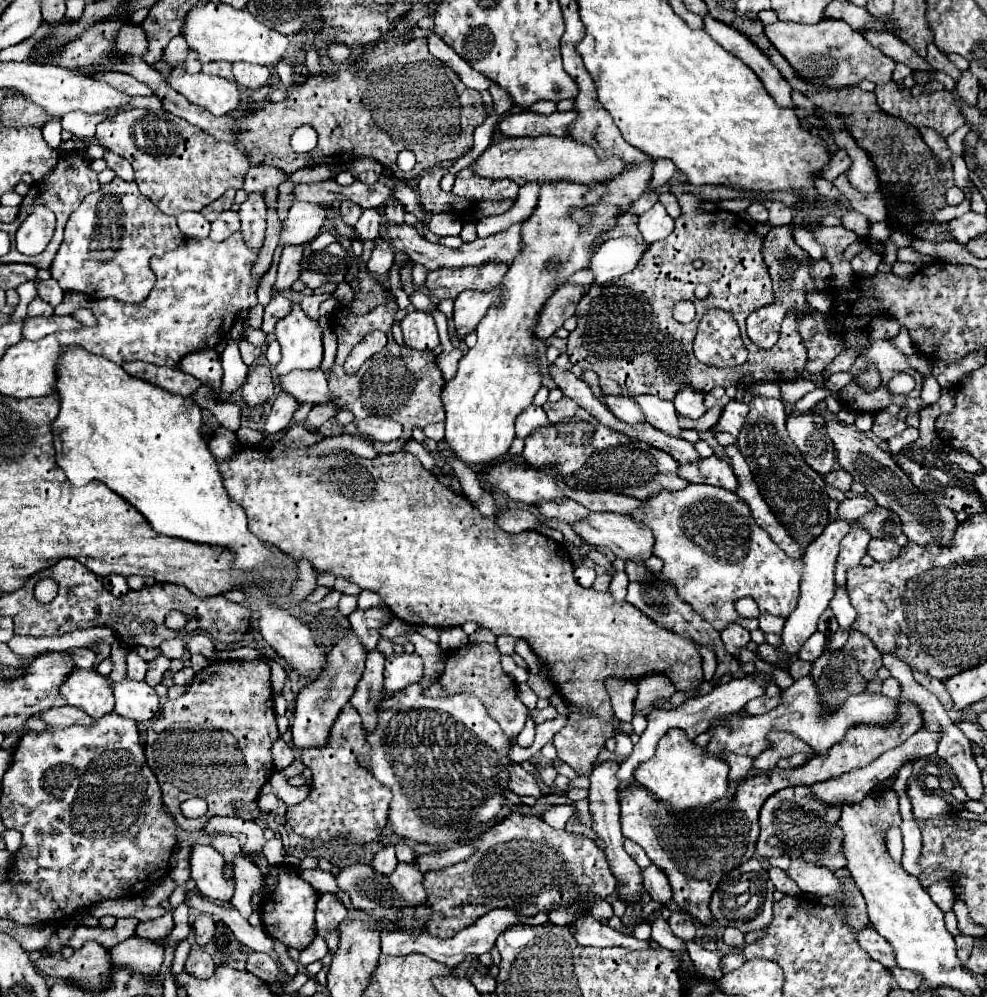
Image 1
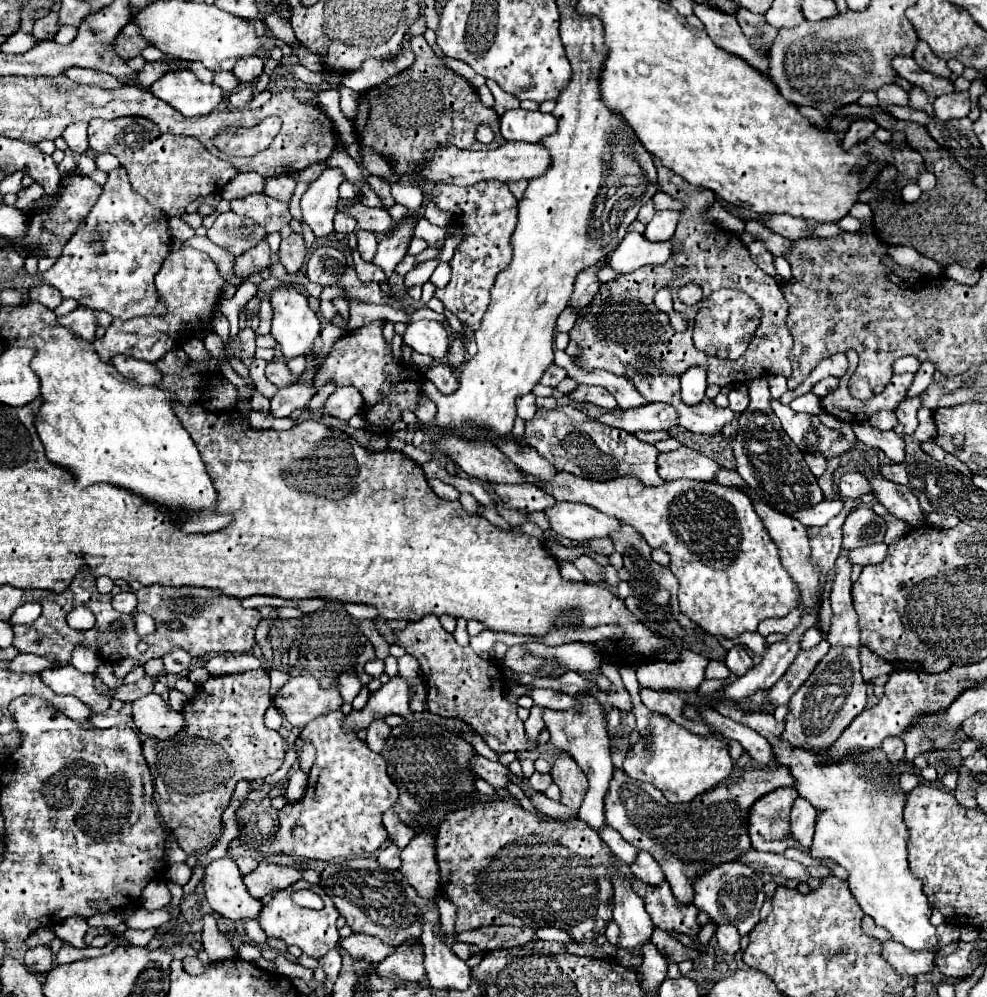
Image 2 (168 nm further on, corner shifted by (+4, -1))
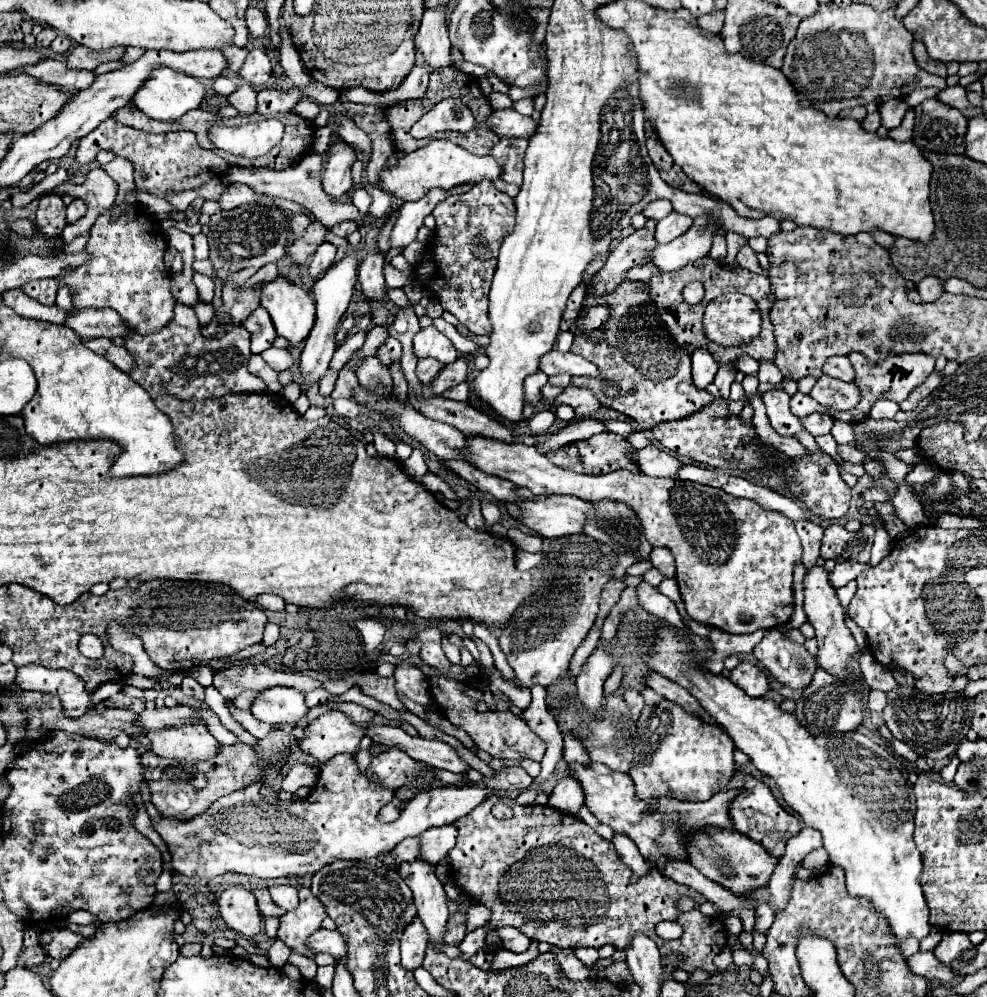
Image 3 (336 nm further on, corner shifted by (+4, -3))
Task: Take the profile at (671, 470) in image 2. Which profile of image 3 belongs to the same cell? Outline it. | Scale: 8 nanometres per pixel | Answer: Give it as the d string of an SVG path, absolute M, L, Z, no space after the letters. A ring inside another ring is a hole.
M656 444L646 446L642 450L636 450L638 466L642 474L648 476L662 476L662 478L676 478L676 472L684 468L684 462L676 456L668 454L668 450L660 450Z

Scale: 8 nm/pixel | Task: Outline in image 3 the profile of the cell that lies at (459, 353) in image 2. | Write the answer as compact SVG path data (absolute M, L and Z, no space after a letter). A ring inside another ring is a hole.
M456 358L452 364L446 364L444 370L440 370L436 380L432 382L432 392L442 394L444 390L464 382L466 376L468 376L468 362L464 358Z

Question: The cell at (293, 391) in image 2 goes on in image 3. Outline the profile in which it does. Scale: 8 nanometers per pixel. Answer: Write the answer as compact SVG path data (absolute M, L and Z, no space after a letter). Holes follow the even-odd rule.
M348 254L346 258L342 258L340 262L336 262L320 280L316 280L314 284L314 302L316 302L316 324L308 336L308 340L304 342L304 350L302 350L302 356L300 356L300 372L302 372L302 380L298 382L300 384L300 390L302 392L308 392L312 384L320 382L324 378L324 374L328 372L328 364L330 364L330 358L336 350L336 328L338 328L338 322L342 318L342 314L346 312L350 300L352 300L352 294L354 294L354 284L356 284L356 266L358 266L358 260L356 256Z

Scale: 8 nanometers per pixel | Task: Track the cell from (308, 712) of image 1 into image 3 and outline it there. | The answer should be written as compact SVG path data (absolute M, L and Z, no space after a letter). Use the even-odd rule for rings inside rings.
M288 686L268 688L260 698L252 704L252 714L260 722L268 724L300 724L300 720L308 714L308 706L304 700L304 692Z

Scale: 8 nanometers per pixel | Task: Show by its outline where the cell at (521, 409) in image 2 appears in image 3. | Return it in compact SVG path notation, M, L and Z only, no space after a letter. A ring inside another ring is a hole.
M536 372L536 376L528 376L524 382L524 402L526 404L538 404L542 400L540 388L548 384L548 376L544 372Z

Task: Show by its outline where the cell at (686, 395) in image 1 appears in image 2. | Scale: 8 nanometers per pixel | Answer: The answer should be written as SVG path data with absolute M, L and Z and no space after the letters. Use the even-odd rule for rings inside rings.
M692 366L682 376L682 398L686 404L702 402L704 390L706 390L706 368L704 366Z

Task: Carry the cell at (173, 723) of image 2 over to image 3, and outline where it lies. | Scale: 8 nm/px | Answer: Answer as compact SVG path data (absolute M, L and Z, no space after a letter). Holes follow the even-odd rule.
M204 724L150 730L146 736L154 754L174 760L208 760L220 748Z

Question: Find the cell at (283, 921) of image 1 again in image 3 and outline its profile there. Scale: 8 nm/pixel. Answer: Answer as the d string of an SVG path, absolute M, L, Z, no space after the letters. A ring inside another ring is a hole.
M302 886L298 908L280 916L278 940L282 940L286 946L290 946L290 950L294 950L302 956L316 958L316 952L312 952L312 948L308 948L308 938L316 930L322 928L324 918L326 918L324 904L320 904L320 900L316 900L316 896L312 896L310 888Z

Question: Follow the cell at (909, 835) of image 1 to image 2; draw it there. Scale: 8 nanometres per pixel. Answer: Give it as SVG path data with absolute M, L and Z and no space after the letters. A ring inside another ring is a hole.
M892 736L888 740L882 742L882 750L888 754L888 758L892 758L892 762L900 762L904 758L904 742L900 736Z

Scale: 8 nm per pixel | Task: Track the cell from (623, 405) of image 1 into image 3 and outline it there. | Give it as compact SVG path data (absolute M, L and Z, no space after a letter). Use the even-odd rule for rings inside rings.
M568 386L568 388L564 388L564 392L554 400L552 406L556 406L556 404L568 404L568 406L572 406L574 412L576 412L576 416L582 416L582 418L590 416L594 410L600 408L600 402L596 400L596 396L590 390L580 388L580 386Z

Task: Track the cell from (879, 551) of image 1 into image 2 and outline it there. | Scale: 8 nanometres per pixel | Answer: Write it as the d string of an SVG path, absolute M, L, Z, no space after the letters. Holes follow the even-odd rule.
M884 542L876 544L876 546L862 546L862 548L848 552L848 562L858 564L858 566L880 564L886 558L886 550L888 550L888 546Z

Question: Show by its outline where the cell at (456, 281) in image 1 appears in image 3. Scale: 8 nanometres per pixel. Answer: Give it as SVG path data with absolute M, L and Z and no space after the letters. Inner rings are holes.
M482 180L472 186L472 190L464 194L450 194L448 200L442 200L432 212L436 218L436 240L428 244L422 264L416 270L416 280L422 286L422 290L432 292L442 304L444 310L452 312L460 324L464 324L472 334L484 334L488 336L492 332L490 320L488 320L488 290L492 284L492 276L496 270L496 256L498 248L514 228L514 200L500 192L490 180Z

